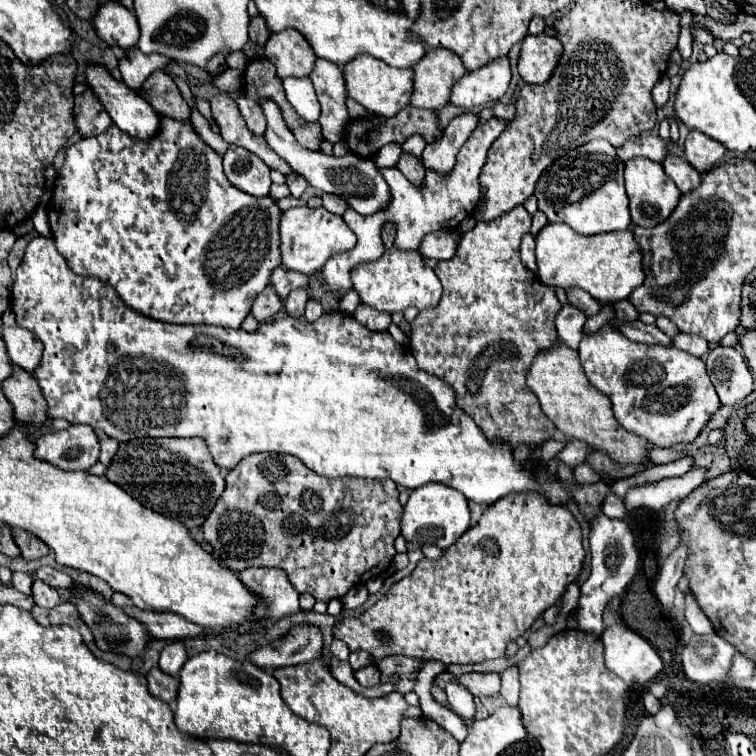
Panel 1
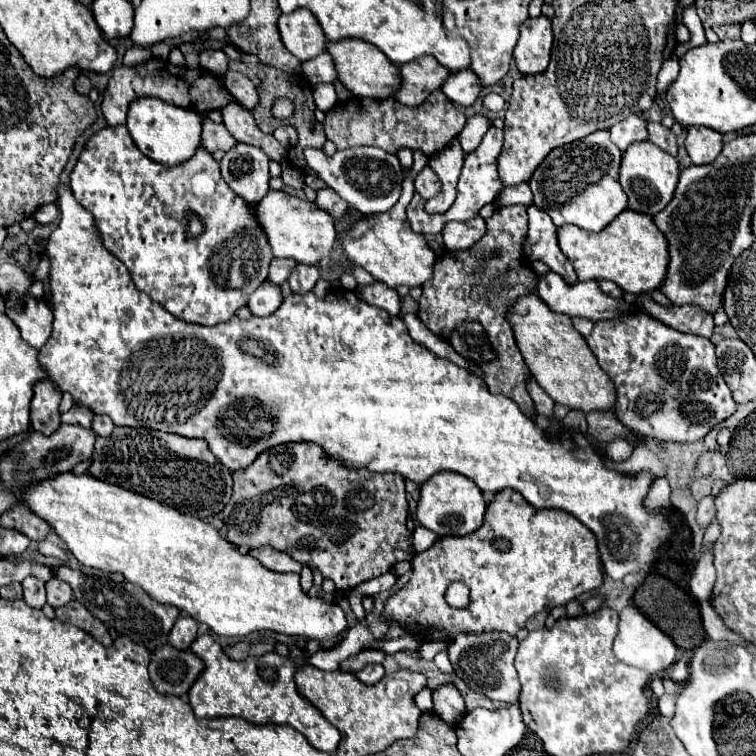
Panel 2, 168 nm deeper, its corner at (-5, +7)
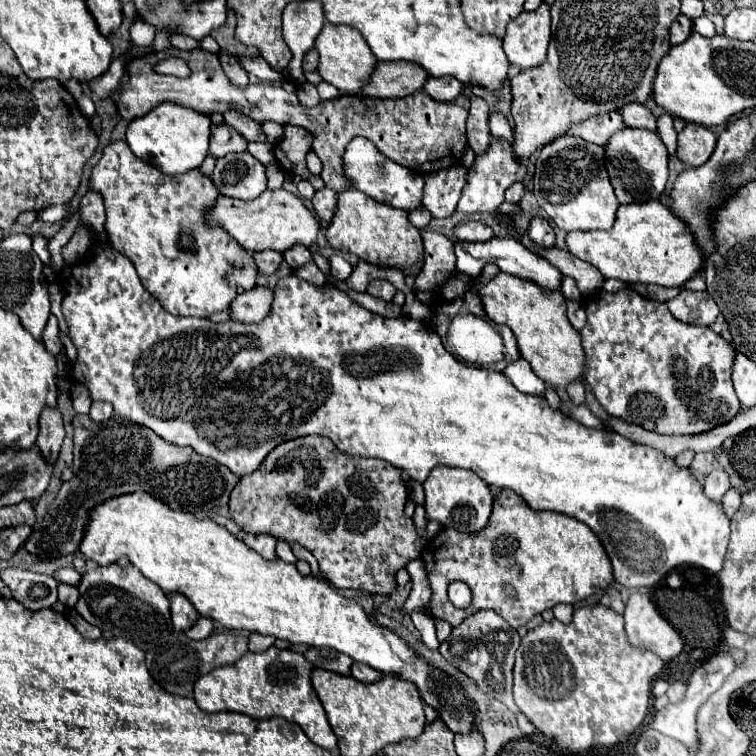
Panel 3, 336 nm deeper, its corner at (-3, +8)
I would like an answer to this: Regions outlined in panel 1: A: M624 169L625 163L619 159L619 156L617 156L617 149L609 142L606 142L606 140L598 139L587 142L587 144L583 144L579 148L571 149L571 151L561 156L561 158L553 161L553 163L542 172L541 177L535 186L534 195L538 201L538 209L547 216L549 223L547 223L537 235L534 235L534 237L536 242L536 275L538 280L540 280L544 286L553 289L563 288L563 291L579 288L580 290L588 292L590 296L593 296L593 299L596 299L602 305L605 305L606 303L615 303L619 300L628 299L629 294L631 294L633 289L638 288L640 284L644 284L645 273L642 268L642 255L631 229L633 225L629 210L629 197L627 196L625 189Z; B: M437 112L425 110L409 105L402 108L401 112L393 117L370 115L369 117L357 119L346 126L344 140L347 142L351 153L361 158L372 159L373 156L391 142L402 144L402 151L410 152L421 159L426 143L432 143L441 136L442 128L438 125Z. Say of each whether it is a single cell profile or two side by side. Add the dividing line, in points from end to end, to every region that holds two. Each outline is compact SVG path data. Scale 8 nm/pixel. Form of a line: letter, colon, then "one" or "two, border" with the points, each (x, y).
A: two, border (549, 223), (564, 222), (574, 231), (584, 235), (630, 228)
B: two, border (426, 142), (419, 134), (414, 134), (402, 144)

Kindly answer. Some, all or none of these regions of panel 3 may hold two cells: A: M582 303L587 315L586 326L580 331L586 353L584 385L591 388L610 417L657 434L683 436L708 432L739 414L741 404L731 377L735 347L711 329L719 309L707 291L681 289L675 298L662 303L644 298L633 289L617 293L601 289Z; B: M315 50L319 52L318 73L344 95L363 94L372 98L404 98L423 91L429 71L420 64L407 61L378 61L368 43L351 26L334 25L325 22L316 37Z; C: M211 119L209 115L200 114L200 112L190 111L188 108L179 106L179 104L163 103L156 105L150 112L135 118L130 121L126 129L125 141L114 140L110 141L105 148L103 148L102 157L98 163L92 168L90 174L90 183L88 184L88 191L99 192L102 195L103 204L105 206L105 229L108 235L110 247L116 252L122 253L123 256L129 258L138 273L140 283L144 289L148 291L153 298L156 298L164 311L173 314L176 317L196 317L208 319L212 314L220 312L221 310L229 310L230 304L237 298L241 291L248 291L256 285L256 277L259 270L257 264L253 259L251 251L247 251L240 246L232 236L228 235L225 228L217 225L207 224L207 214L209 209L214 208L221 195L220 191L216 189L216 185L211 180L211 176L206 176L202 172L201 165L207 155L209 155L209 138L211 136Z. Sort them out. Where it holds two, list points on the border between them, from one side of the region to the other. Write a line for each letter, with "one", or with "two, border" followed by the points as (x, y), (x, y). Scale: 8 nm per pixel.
A: two, border (664, 303), (667, 309), (679, 321), (710, 327)
B: two, border (378, 61), (373, 74), (363, 87), (362, 92)
C: two, border (125, 140), (135, 155), (159, 171), (178, 174), (193, 167), (200, 167)

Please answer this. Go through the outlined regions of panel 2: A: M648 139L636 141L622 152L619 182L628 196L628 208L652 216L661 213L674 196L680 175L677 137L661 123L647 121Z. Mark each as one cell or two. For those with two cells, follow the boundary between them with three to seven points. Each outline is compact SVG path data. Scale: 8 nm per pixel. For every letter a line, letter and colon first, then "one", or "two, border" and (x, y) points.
A: two, border (647, 139), (662, 148), (676, 157)

